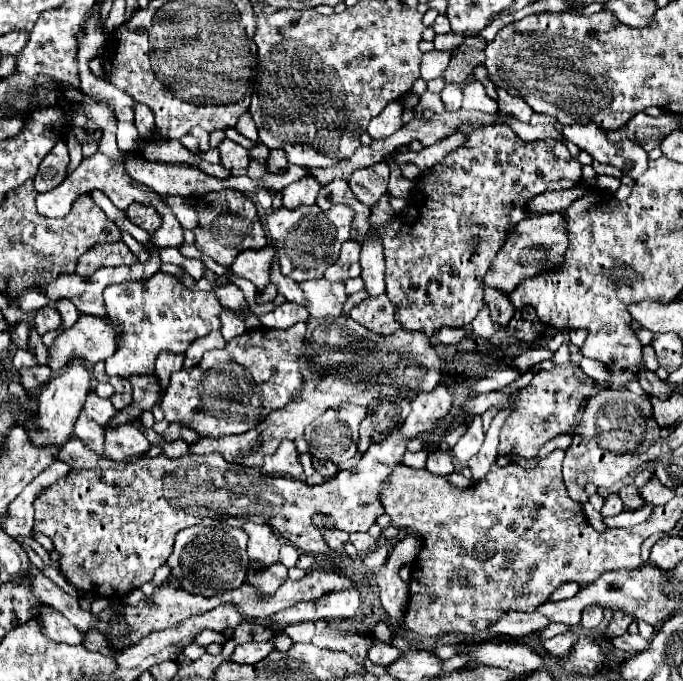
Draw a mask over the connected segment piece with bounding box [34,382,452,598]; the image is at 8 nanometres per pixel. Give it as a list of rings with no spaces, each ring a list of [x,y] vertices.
[[[442,382],[432,392],[418,392],[412,400],[412,412],[408,414],[404,426],[400,430],[394,430],[388,438],[370,444],[370,448],[364,452],[362,460],[350,468],[340,470],[336,478],[328,480],[326,484],[314,484],[310,486],[306,480],[278,480],[278,476],[266,476],[260,472],[260,468],[246,468],[238,464],[226,462],[218,452],[210,454],[186,454],[182,458],[168,458],[164,454],[156,458],[138,458],[132,460],[124,470],[72,470],[56,484],[42,488],[34,500],[36,520],[34,520],[34,532],[46,534],[54,548],[60,554],[60,572],[68,580],[70,586],[78,588],[80,592],[92,592],[100,596],[124,596],[144,582],[150,582],[154,576],[154,570],[164,566],[172,548],[174,548],[174,536],[188,526],[196,524],[230,524],[230,526],[244,526],[248,520],[258,524],[268,524],[276,532],[280,532],[284,538],[290,536],[292,544],[298,546],[306,554],[322,556],[328,554],[330,548],[324,542],[320,530],[312,524],[314,512],[330,514],[336,522],[338,530],[344,532],[368,532],[368,528],[376,522],[376,518],[382,514],[382,506],[378,504],[378,488],[382,480],[390,474],[390,468],[394,464],[402,462],[402,454],[406,452],[406,442],[412,440],[418,432],[430,430],[436,420],[440,420],[452,406],[452,394],[448,386]]]

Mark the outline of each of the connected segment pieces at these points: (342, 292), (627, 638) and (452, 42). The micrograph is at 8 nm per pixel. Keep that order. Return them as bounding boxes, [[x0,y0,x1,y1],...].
[[300,280,346,318],[610,634,648,654],[434,32,466,50]]

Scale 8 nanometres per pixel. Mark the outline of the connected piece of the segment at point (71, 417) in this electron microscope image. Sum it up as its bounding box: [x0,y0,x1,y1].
[26,358,92,446]

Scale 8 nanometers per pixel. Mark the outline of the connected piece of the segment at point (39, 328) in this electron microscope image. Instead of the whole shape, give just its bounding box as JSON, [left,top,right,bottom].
[34,306,60,336]

